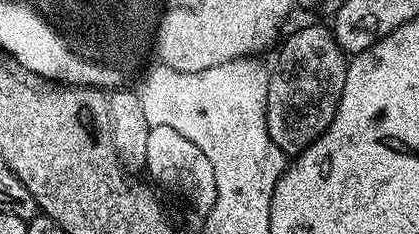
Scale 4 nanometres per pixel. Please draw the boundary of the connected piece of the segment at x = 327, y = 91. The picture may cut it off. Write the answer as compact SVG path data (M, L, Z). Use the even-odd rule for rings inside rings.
M306 25L282 45L268 83L267 129L272 143L285 155L297 155L332 123L346 82L347 54L336 43L333 28Z

